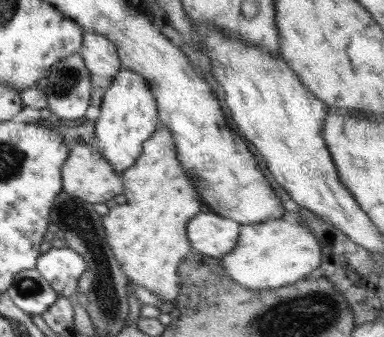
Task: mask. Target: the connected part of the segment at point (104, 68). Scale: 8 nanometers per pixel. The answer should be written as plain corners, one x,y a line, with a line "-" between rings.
84,31
78,54
90,73
92,87
106,89
122,68
115,44
95,31

